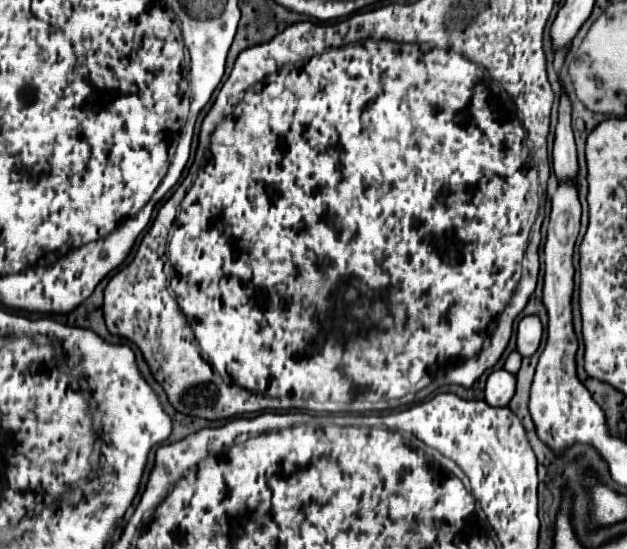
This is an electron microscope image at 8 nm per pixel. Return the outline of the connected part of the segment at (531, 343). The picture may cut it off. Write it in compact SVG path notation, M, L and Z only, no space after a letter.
M537 316L521 318L517 328L517 352L521 356L531 356L539 348L541 334L543 334L543 328Z

